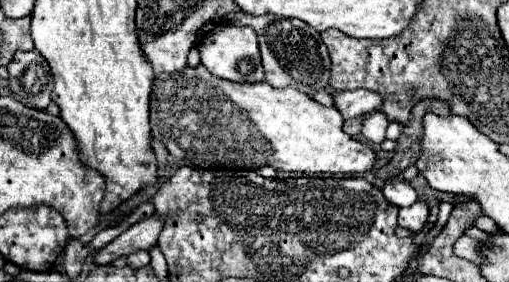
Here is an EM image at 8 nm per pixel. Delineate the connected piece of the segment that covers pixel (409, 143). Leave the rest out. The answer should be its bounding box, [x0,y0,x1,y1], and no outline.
[377,100,449,180]

